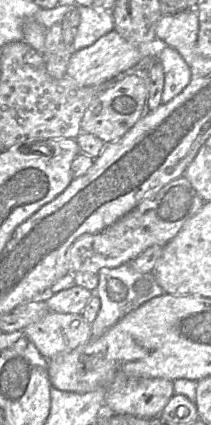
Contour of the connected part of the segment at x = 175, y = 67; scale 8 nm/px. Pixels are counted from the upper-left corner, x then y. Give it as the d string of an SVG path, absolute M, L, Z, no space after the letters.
M161 45L158 57L164 70L164 101L171 101L189 84L191 71L182 56L169 46Z

